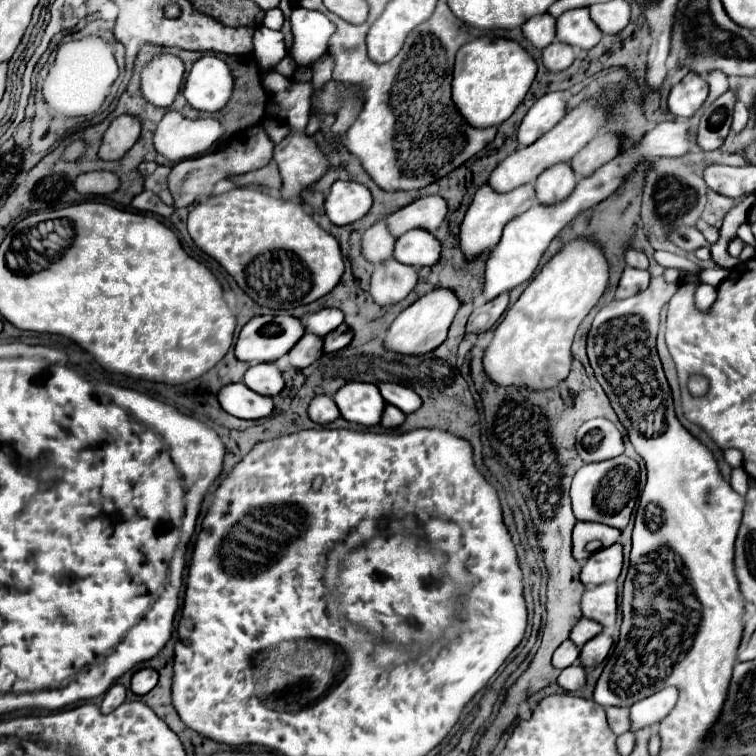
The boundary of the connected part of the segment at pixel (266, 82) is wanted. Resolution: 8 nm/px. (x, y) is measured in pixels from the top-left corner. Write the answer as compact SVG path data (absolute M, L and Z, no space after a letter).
M271 71L263 77L263 87L267 89L267 93L279 93L279 91L285 91L285 89L291 87L291 79Z

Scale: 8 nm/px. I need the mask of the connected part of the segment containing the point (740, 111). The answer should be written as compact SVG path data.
M737 101L737 105L735 105L735 113L733 113L733 133L739 133L739 131L743 131L745 129L745 125L747 125L747 121L749 121L749 113L747 113L747 107L743 105L743 103L739 103Z

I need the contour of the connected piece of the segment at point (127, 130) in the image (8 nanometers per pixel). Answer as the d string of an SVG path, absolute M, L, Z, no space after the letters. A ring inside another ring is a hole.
M131 115L117 117L103 137L103 145L99 151L101 159L119 159L125 151L129 151L129 147L133 147L139 133L141 123L137 123L137 117Z

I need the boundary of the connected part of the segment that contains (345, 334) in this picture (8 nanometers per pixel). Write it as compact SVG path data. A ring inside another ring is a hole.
M343 323L343 325L339 325L335 331L331 331L331 333L327 333L327 335L323 337L323 351L325 351L325 353L335 353L335 351L347 347L347 345L351 343L351 339L353 339L353 333L351 333L351 329Z

